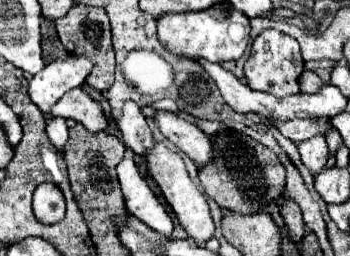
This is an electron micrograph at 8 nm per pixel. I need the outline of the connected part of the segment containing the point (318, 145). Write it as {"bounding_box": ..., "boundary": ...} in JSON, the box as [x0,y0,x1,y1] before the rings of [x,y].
{"bounding_box":[298,135,328,175],"boundary":[[[324,135],[310,137],[310,141],[298,143],[298,151],[300,151],[302,163],[312,171],[312,175],[316,175],[320,169],[324,169],[326,157],[328,157],[328,147],[326,147]]]}

